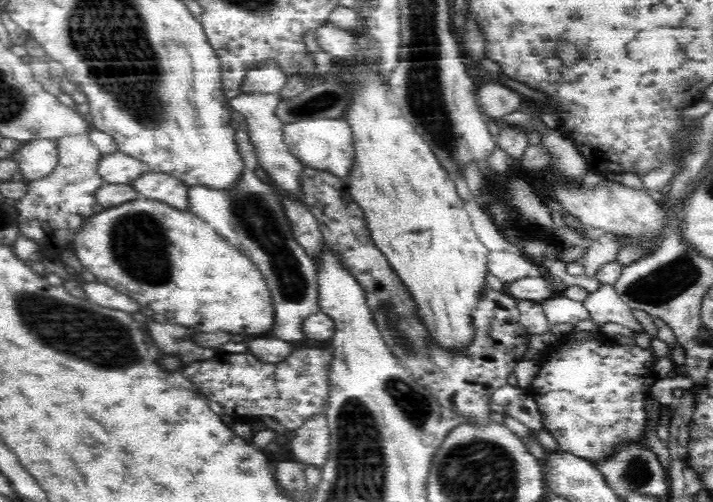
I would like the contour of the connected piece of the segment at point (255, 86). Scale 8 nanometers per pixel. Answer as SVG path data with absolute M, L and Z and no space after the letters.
M266 59L246 72L238 93L278 93L285 87L288 77L276 61Z

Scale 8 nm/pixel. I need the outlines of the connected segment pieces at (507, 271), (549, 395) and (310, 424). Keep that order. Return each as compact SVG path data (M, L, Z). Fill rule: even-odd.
M492 251L489 252L488 264L489 272L504 280L505 283L528 276L540 277L538 266L524 258L522 254L514 254L514 251Z
M566 334L552 350L548 348L536 360L538 376L528 386L536 392L530 392L530 395L538 404L544 429L552 433L563 452L584 458L594 465L606 461L606 458L613 458L620 444L642 440L646 436L646 402L656 382L646 378L650 376L656 362L654 350L624 344L602 344L598 338L584 338L574 342L572 334Z
M324 413L305 420L291 440L293 460L322 468L329 455L330 428Z

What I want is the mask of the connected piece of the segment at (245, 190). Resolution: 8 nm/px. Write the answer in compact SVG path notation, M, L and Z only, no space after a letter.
M246 170L246 182L242 182L242 190L238 190L238 194L214 194L214 189L207 186L190 186L188 202L190 211L210 224L261 271L276 306L272 336L292 344L306 342L302 324L308 314L320 311L317 267L291 233L291 226L274 187L254 176L252 170Z

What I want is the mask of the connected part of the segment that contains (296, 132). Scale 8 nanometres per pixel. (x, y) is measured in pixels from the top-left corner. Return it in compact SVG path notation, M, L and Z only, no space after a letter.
M305 118L282 127L287 149L304 167L322 170L346 179L353 170L356 158L354 137L350 123L344 118Z

